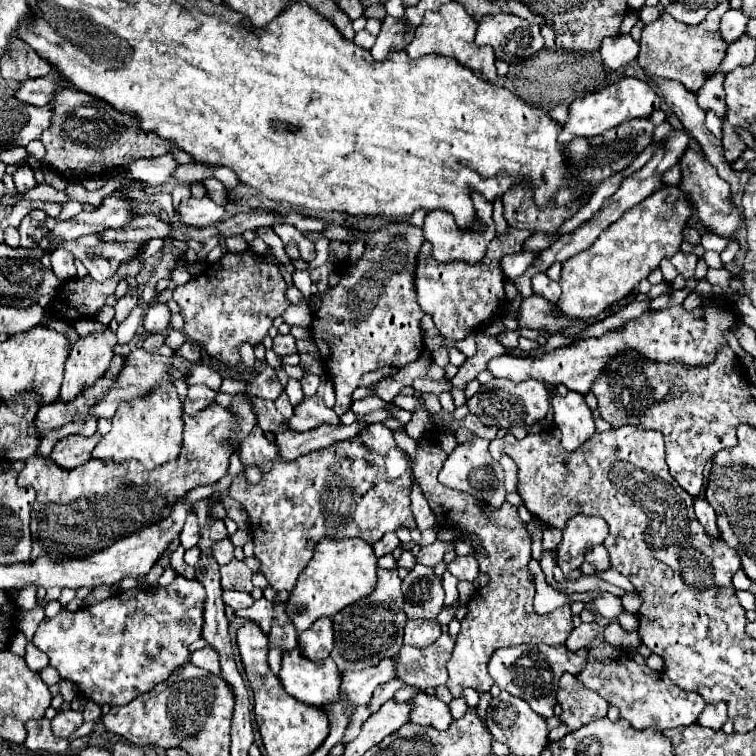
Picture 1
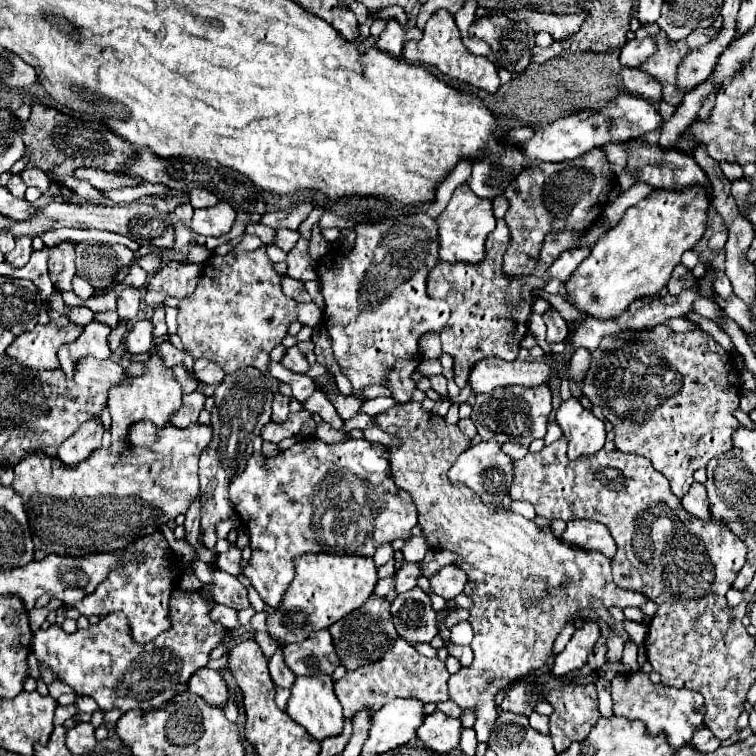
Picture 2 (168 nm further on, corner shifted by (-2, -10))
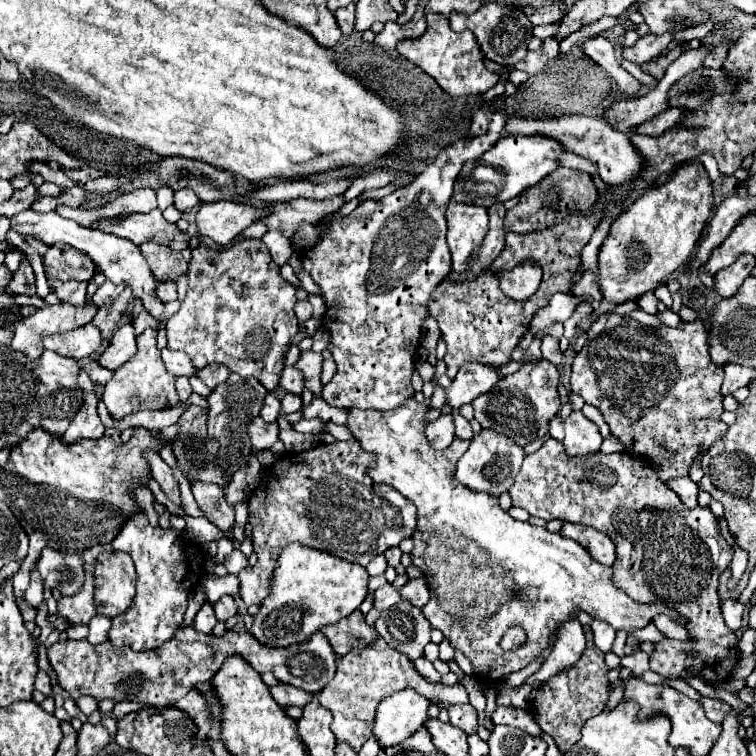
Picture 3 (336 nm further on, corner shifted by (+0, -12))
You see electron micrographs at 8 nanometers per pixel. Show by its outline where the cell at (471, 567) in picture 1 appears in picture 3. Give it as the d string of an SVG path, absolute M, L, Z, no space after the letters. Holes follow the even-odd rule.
M425 576L409 580L403 588L401 588L401 598L411 600L411 604L415 604L417 608L423 608L429 600L431 600L431 590L429 584L425 580Z

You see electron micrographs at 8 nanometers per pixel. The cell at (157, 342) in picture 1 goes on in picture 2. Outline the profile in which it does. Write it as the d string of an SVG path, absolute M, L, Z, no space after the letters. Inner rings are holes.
M161 342L161 344L157 346L157 350L161 352L163 362L165 362L167 368L173 368L173 366L181 366L181 364L183 364L185 352L179 350L179 348L175 348L171 342Z

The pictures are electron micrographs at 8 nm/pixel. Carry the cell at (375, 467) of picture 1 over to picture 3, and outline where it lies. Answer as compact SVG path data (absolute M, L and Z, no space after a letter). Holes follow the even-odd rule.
M357 440L317 444L311 450L299 454L283 454L273 466L265 470L265 478L249 494L249 524L253 526L253 548L257 554L257 564L247 566L239 572L241 598L245 606L259 606L271 594L271 580L275 562L281 550L287 544L299 542L307 548L329 552L337 558L367 566L369 560L377 554L383 554L387 548L397 546L403 538L411 536L417 526L417 508L403 494L387 484L377 484L367 474L375 466L375 456L365 452Z

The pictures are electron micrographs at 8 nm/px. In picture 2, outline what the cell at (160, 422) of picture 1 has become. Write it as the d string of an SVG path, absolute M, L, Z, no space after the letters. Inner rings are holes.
M153 344L149 350L149 360L145 362L145 372L141 376L133 376L129 378L129 382L123 382L121 386L113 386L113 390L109 390L109 412L111 412L111 452L113 454L121 454L127 450L127 430L133 422L139 420L149 420L153 422L157 428L163 428L169 422L169 416L179 410L181 406L181 384L175 380L173 370L167 368L161 362L161 356L157 354L157 346Z

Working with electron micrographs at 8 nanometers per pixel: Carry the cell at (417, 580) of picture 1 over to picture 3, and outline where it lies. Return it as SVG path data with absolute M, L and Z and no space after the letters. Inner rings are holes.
M399 600L389 610L383 610L375 628L391 648L403 652L411 660L423 656L423 648L431 640L429 620L409 600Z

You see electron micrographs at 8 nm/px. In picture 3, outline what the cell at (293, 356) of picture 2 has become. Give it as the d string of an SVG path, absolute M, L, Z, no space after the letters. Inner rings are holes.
M303 352L295 364L295 368L303 374L305 378L305 386L317 396L321 398L321 390L323 390L323 384L319 380L321 376L321 362L323 362L323 356L317 354L317 352Z

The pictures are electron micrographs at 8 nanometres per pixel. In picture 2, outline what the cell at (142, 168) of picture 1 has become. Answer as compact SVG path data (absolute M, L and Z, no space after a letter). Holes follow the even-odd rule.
M85 168L75 170L73 178L89 182L97 190L111 190L111 188L141 184L139 178L129 178L129 176L121 176L121 174L115 174L115 172L103 172L103 170L85 170Z

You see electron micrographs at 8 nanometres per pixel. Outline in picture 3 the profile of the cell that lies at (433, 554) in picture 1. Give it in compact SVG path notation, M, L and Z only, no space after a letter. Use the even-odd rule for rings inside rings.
M387 582L385 586L381 586L375 592L375 608L379 608L379 610L391 608L397 600L399 600L399 588L395 588L391 582Z

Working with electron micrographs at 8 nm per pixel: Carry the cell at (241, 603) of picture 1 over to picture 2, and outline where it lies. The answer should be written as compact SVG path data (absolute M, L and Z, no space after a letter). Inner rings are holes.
M213 604L209 618L213 618L213 622L223 624L227 630L235 630L239 626L237 622L237 610L229 608L229 606L221 606L221 604Z

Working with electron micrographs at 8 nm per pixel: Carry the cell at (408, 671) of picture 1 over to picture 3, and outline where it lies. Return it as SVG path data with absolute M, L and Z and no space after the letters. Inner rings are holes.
M377 640L371 648L365 648L361 654L347 654L341 658L337 672L333 680L319 692L319 704L323 704L327 710L333 712L331 730L337 736L337 742L351 744L357 752L371 736L371 724L375 718L377 704L405 688L415 688L421 696L431 700L433 704L465 704L467 692L461 684L445 686L443 682L429 682L425 676L421 676L415 670L413 660L409 660L405 654L393 650L385 640Z

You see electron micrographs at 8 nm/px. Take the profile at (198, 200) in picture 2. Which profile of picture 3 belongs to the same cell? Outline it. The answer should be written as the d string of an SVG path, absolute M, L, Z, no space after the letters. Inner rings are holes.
M183 188L179 192L175 192L175 206L183 212L183 214L189 214L195 206L199 204L195 192L191 192L189 188Z

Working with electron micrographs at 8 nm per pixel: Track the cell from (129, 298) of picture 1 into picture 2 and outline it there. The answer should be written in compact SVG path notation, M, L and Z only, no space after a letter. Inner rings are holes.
M133 286L131 288L125 288L117 296L117 314L119 314L119 318L125 318L125 320L137 318L139 300L141 300L141 292L137 288L133 288Z

